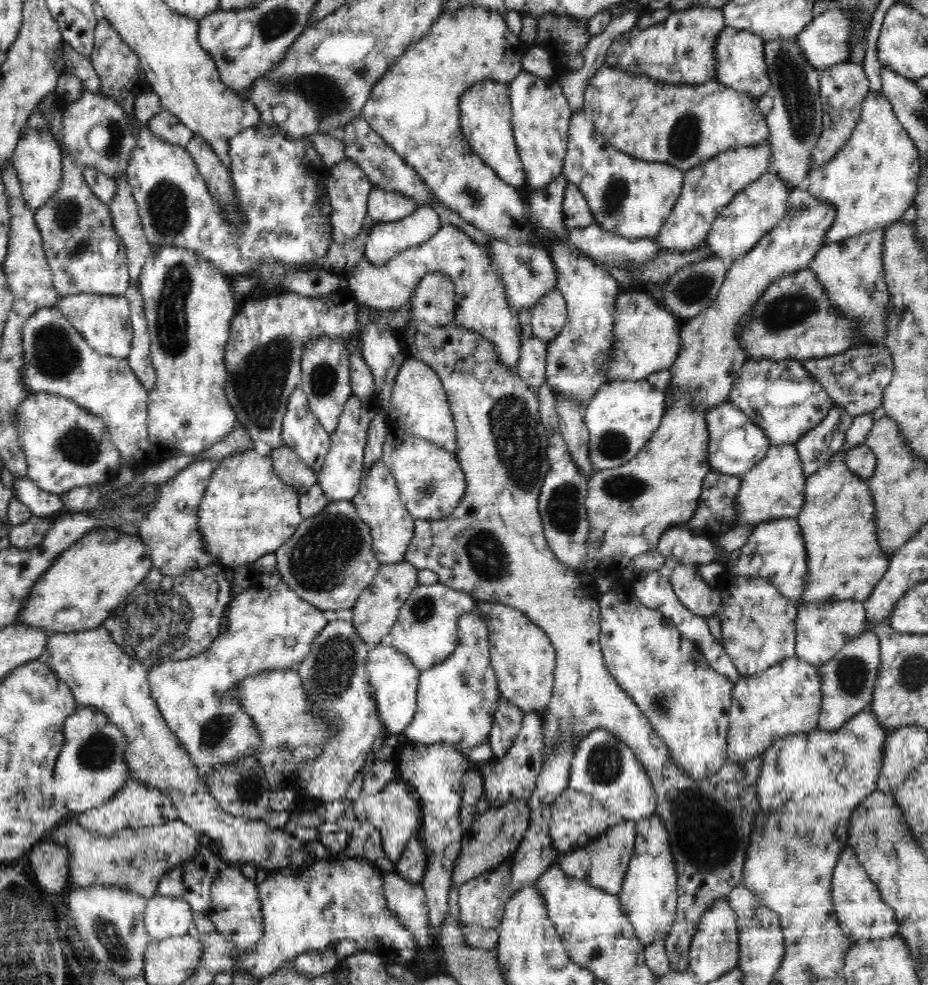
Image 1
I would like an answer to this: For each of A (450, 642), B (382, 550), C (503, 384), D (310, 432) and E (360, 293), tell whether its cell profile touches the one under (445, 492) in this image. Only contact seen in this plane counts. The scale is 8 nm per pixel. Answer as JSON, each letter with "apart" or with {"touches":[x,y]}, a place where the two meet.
{"A":"apart","B":{"touches":[398,488]},"C":{"touches":[459,501]},"D":"apart","E":"apart"}

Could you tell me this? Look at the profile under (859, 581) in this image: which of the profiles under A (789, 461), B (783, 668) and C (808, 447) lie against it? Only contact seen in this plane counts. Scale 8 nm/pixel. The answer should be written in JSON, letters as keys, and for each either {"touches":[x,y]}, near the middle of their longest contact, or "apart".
{"A":{"touches":[803,496]},"B":"apart","C":{"touches":[835,451]}}

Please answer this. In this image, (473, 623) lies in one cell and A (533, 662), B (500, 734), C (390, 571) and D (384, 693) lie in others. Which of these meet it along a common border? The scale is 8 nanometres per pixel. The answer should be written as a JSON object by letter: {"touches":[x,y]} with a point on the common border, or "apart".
{"A":{"touches":[489,651]},"B":{"touches":[495,717]},"C":"apart","D":{"touches":[416,704]}}

